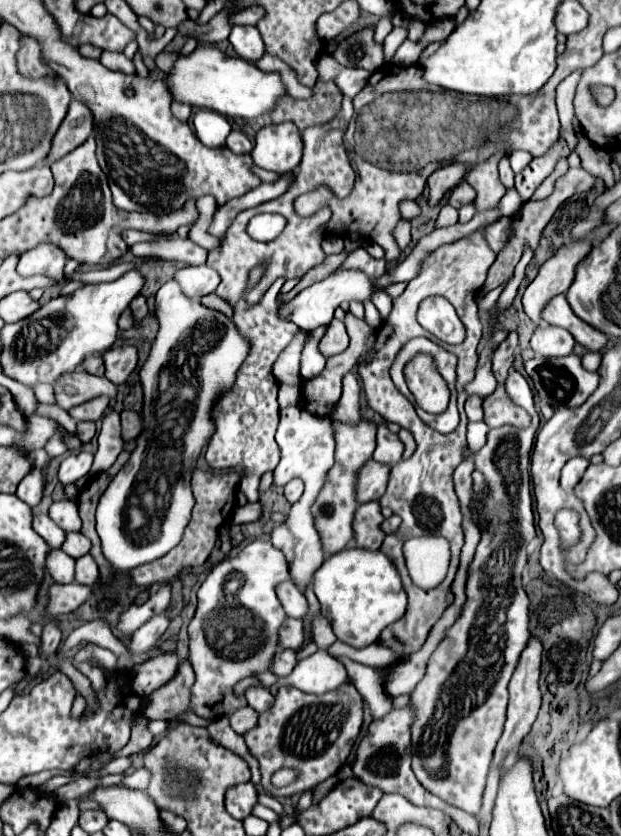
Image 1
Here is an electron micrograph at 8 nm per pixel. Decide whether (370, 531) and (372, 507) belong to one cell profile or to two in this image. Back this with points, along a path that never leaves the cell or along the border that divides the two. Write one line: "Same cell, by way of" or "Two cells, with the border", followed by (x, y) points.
Same cell, by way of (374, 519)

